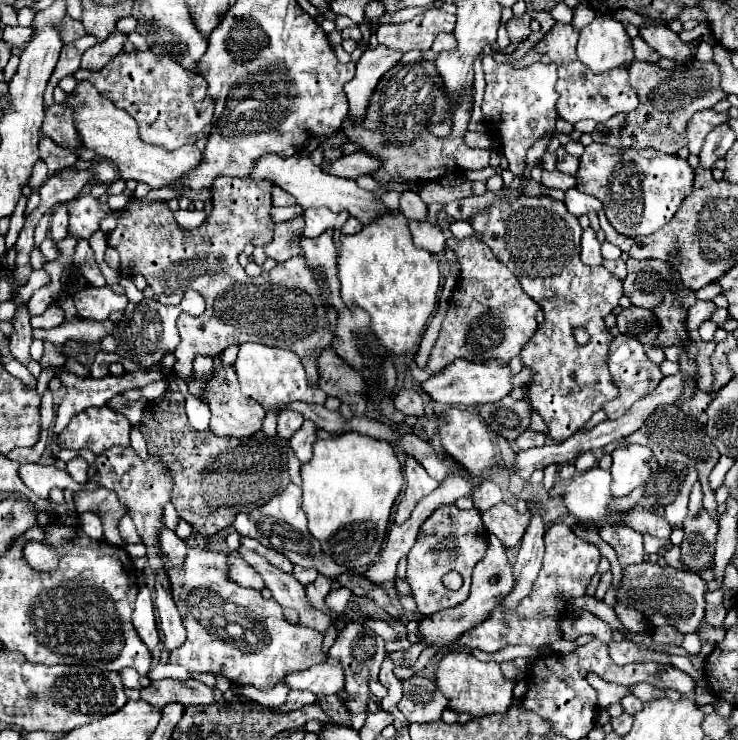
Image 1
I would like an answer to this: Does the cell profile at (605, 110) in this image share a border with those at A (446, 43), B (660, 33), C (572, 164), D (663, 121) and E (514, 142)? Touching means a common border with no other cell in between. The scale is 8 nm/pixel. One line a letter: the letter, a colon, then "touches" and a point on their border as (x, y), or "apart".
A: apart
B: apart
C: apart
D: touches (637, 97)
E: touches (555, 82)

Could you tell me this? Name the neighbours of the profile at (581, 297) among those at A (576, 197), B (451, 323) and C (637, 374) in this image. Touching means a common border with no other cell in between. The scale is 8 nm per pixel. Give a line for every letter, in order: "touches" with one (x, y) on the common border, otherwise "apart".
A: touches (569, 210)
B: touches (509, 271)
C: touches (611, 375)

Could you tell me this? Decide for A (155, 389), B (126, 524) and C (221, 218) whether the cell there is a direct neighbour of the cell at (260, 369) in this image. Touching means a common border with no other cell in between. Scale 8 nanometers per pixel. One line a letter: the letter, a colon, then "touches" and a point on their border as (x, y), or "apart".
A: apart
B: apart
C: touches (285, 349)

